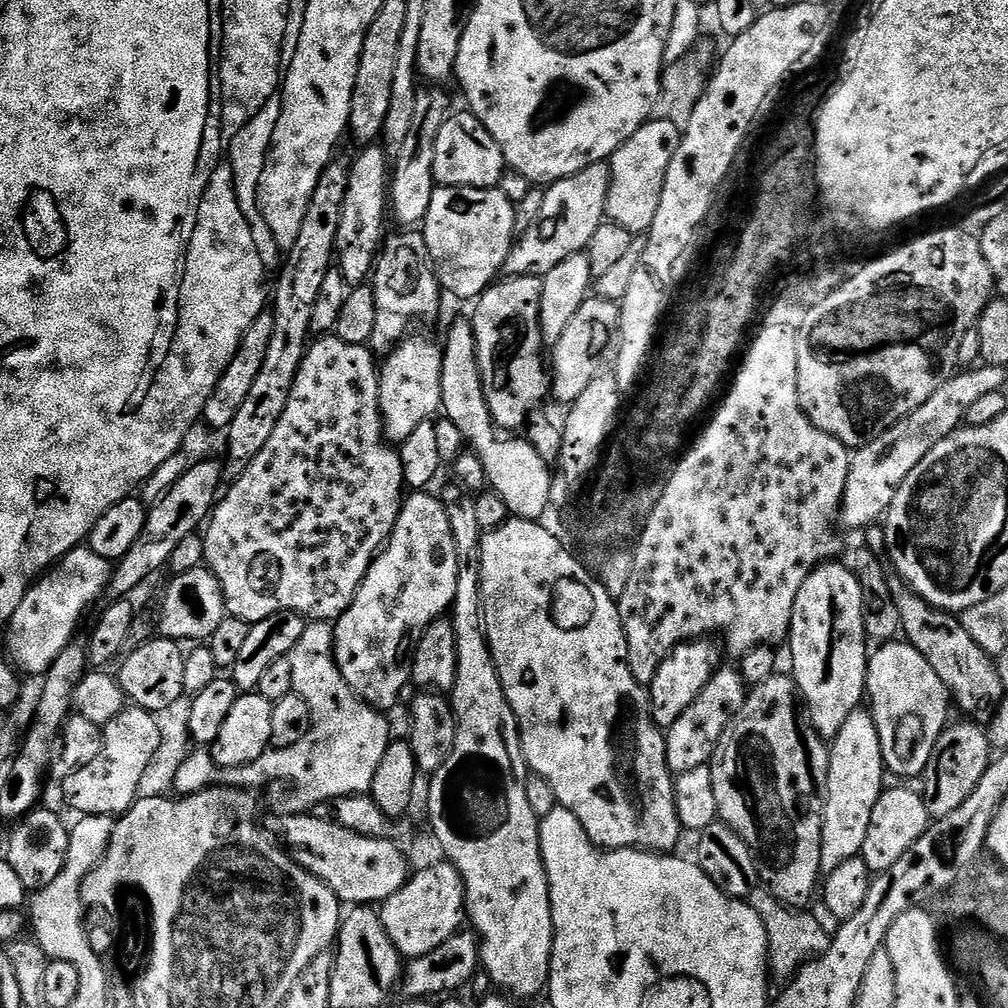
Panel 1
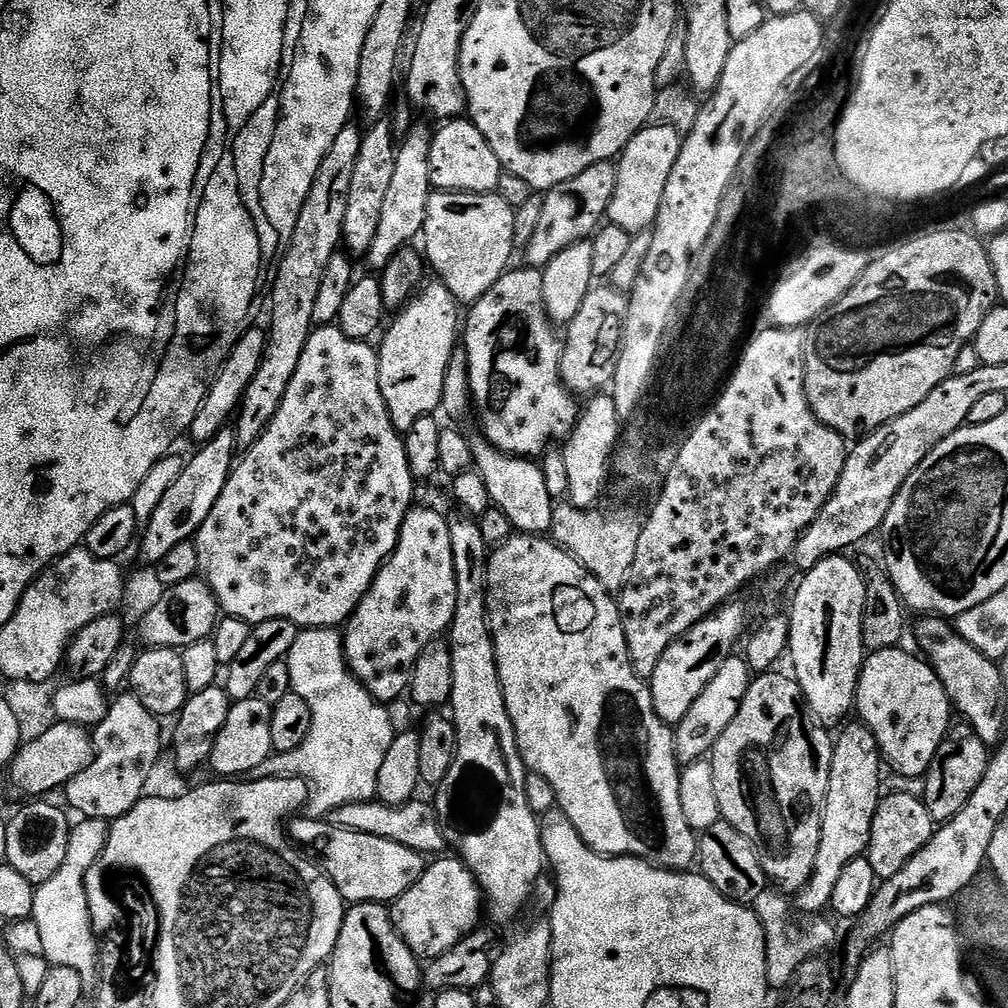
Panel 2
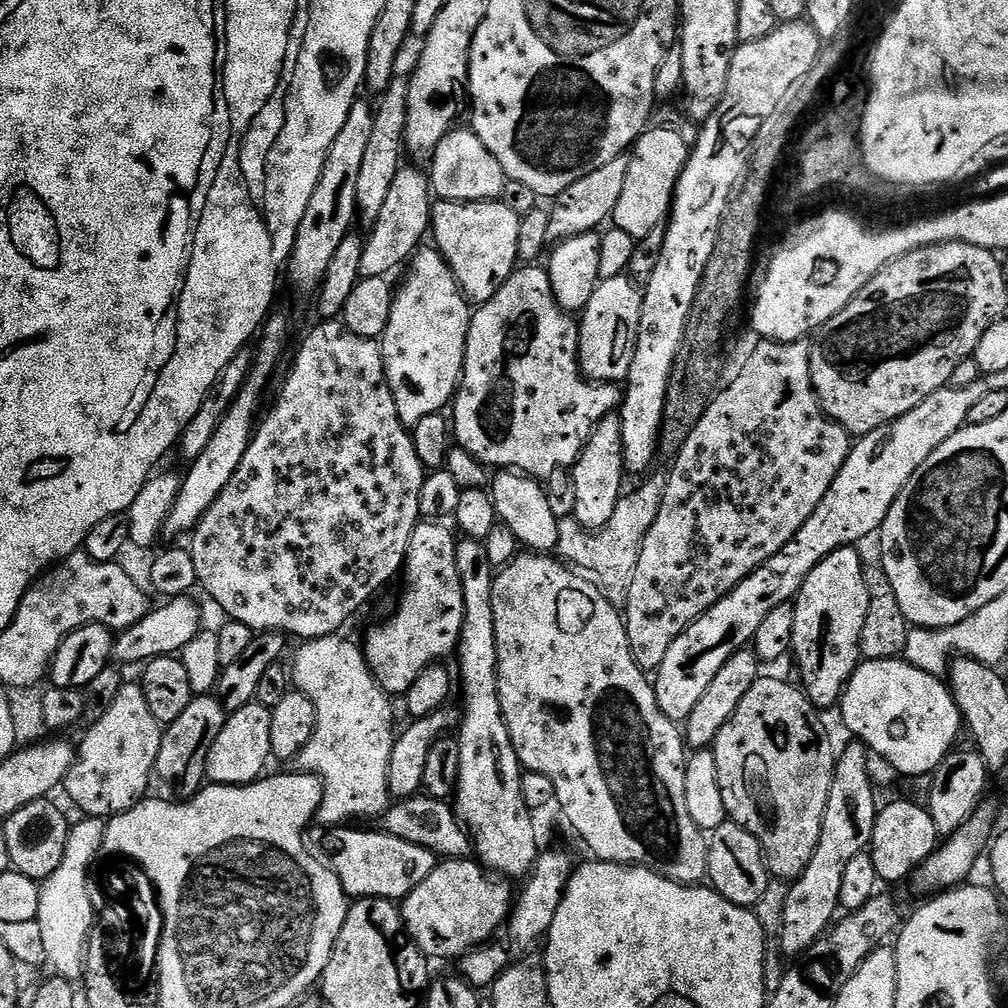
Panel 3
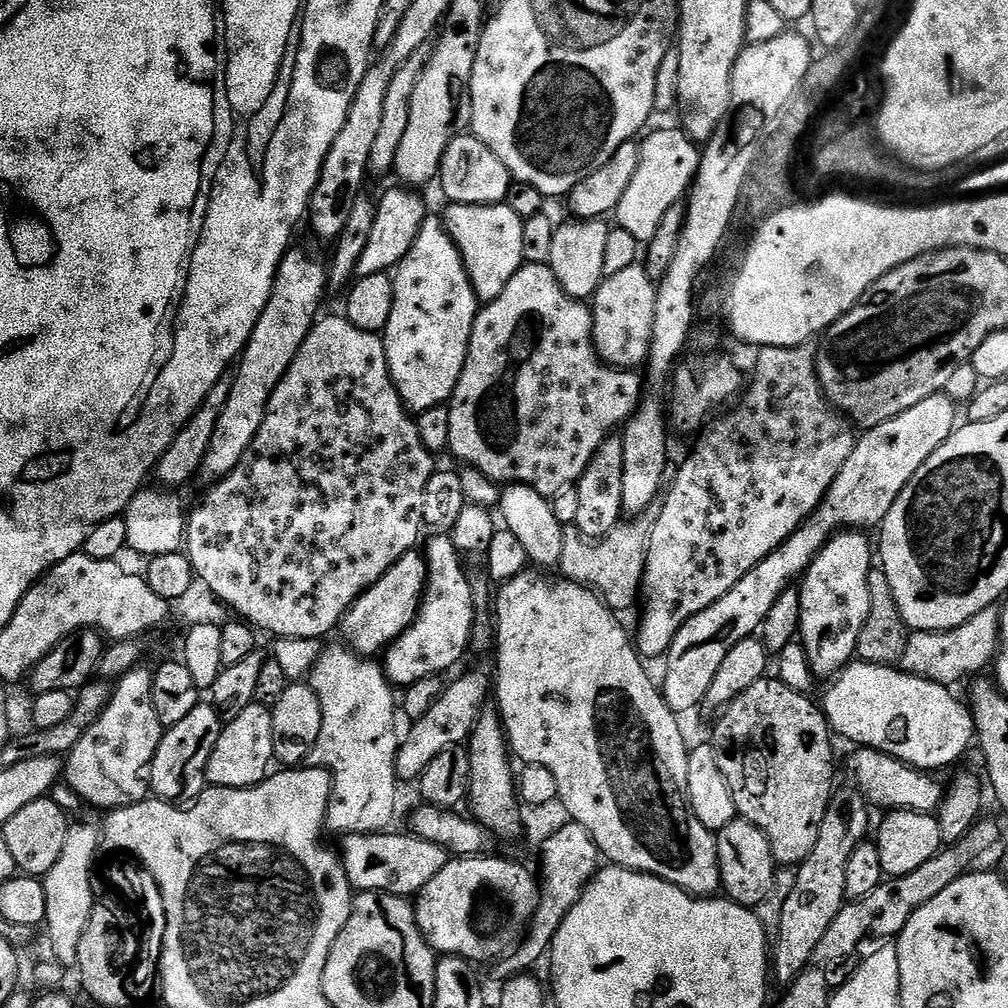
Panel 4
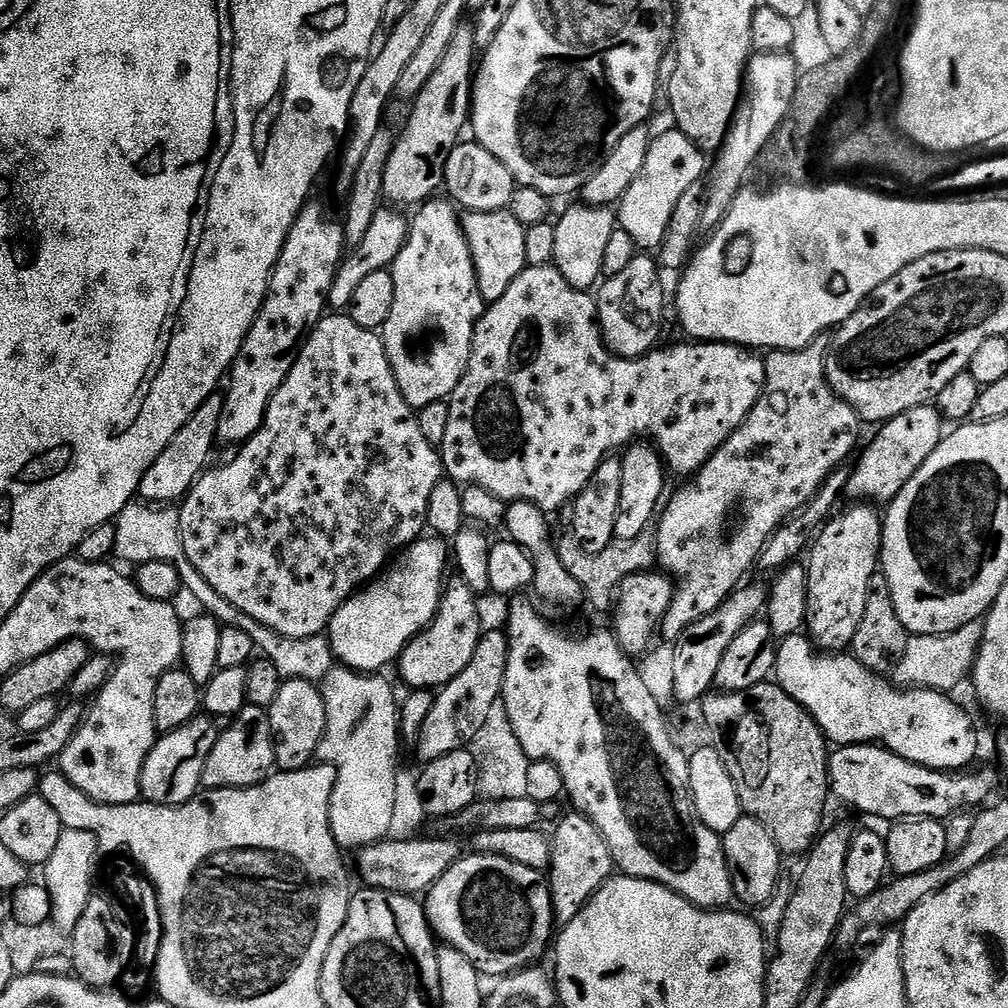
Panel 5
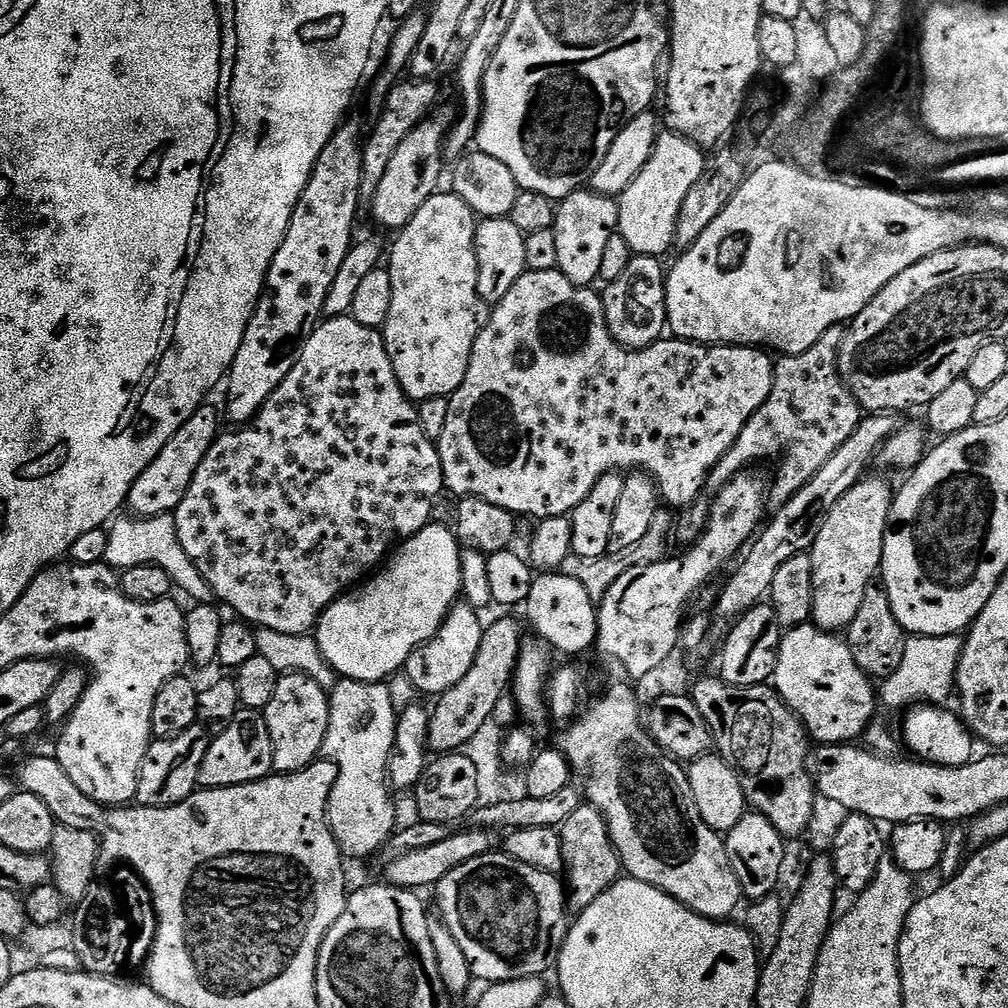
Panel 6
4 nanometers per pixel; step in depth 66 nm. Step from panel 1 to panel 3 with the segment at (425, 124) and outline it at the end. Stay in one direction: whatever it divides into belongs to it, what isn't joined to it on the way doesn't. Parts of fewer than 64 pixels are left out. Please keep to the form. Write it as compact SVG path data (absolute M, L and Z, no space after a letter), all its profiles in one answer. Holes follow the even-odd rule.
M401 166L398 174L394 174L390 195L382 206L382 214L378 214L378 222L367 233L362 254L361 277L388 276L399 264L404 266L411 261L412 255L425 243L429 235L433 203L434 193L429 177L425 173L423 176L416 168Z

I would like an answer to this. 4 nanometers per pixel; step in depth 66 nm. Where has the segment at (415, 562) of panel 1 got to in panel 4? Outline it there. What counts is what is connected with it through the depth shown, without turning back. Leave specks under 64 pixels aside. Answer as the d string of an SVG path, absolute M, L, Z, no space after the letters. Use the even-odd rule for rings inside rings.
M451 535L433 536L428 549L422 552L428 563L428 582L424 585L424 598L416 611L416 621L393 644L388 645L382 656L384 674L393 686L407 686L422 682L422 678L445 674L470 652L476 611L469 573L464 572L465 561L455 548Z

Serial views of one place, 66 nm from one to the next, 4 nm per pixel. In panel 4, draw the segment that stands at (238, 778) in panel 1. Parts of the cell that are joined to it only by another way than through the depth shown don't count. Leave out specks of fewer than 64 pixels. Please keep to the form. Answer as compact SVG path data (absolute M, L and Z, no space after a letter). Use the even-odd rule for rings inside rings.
M343 643L333 648L325 647L314 662L310 683L322 706L322 734L307 758L314 768L327 768L332 774L332 797L328 799L327 827L344 836L367 836L380 834L396 816L396 751L400 749L401 737L396 736L398 711L391 697L393 685L388 683L384 669L375 659L353 652Z

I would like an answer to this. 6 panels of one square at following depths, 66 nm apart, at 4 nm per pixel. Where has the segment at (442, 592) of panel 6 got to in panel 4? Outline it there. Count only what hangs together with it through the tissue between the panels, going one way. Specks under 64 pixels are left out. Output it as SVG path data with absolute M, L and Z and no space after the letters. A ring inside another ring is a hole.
M419 551L402 554L374 586L370 586L352 603L342 621L343 643L353 652L369 658L383 653L389 644L406 631L416 621L416 611L424 598L424 585L428 582L428 563Z

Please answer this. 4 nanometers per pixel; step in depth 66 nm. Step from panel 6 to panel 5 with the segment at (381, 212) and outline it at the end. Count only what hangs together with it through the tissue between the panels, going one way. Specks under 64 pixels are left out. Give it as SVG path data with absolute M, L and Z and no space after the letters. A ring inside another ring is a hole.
M468 22L460 23L454 30L454 38L450 41L450 46L446 49L446 54L442 57L442 62L438 62L438 70L430 77L430 82L422 86L422 90L411 101L412 113L408 116L408 121L404 124L404 129L398 132L392 145L392 153L386 162L384 171L384 195L383 199L392 206L404 206L400 204L412 204L419 206L426 200L431 200L437 195L436 191L441 191L444 183L444 171L448 155L457 144L461 143L460 131L465 131L470 120L472 110L472 86L474 83L474 52L477 45L475 42L475 30Z

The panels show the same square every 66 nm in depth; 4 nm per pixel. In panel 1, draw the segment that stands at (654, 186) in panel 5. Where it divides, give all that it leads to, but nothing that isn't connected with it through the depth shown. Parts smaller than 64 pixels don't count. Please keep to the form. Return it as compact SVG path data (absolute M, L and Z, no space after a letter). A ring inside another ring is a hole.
M649 120L613 154L612 181L606 202L606 216L611 223L633 234L647 233L654 214L658 214L666 170L670 170L670 158L674 158L674 150L678 150L681 135L681 128L671 122Z

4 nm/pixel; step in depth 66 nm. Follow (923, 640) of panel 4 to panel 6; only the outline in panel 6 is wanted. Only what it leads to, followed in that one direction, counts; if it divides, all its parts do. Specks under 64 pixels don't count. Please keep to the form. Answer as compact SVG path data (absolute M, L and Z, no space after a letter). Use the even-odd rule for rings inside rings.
M909 635L907 639L904 641L904 653L902 654L902 662L898 666L898 670L894 670L894 674L890 674L889 676L883 677L882 683L884 684L881 686L879 685L878 688L878 700L881 705L884 704L888 708L904 708L903 710L911 709L913 706L944 706L947 705L949 702L948 699L953 699L954 696L954 689L956 686L956 671L958 670L958 662L960 661L960 655L962 654L962 650L964 649L964 641L965 637L963 635L958 636L913 636Z

